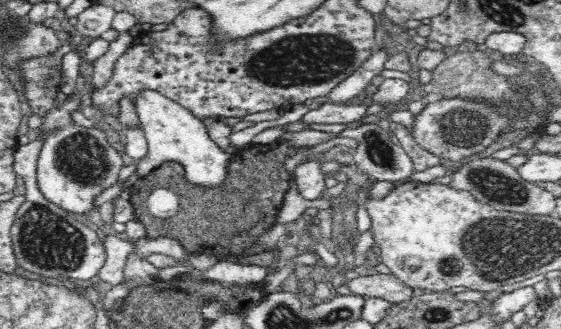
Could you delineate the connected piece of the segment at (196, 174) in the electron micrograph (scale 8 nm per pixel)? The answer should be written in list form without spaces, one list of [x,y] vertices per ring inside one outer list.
[[[156,90],[141,91],[133,104],[148,144],[147,154],[136,162],[138,178],[157,169],[161,163],[173,161],[182,165],[185,179],[190,183],[201,187],[219,187],[225,182],[233,155],[211,140],[202,119]]]

